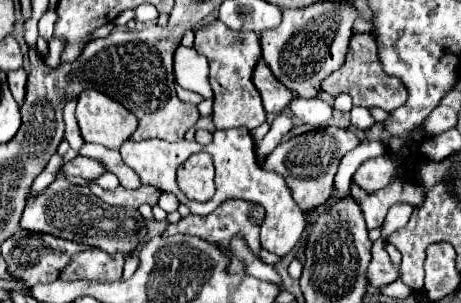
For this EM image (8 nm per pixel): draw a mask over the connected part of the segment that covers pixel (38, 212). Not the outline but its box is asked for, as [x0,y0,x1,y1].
[21,180,147,258]

